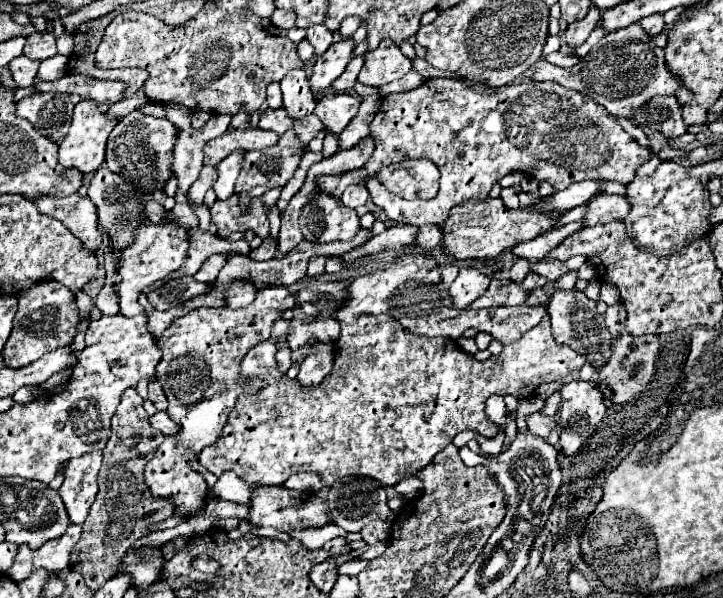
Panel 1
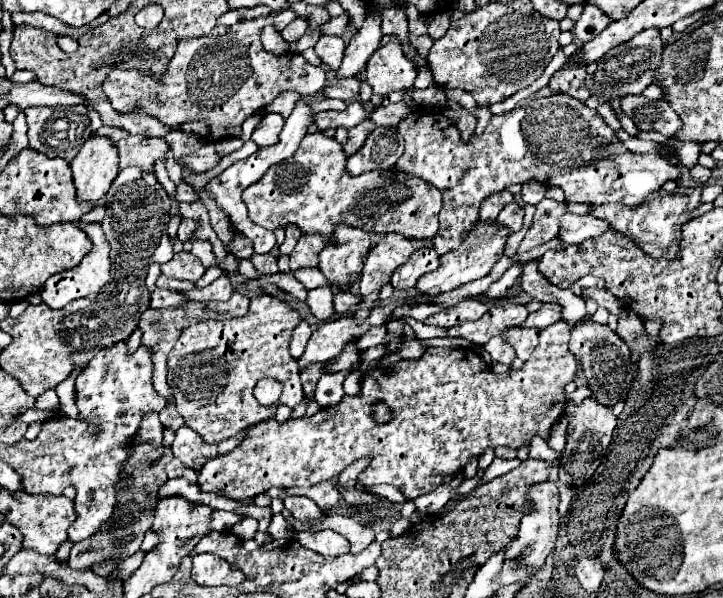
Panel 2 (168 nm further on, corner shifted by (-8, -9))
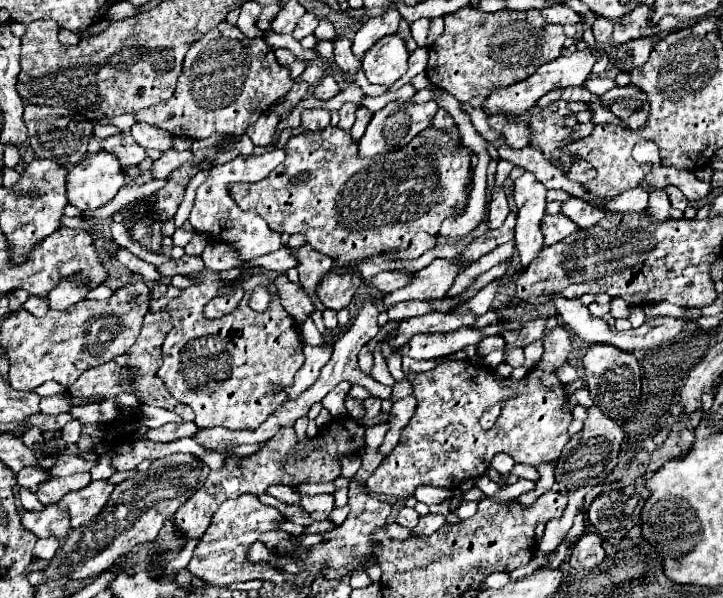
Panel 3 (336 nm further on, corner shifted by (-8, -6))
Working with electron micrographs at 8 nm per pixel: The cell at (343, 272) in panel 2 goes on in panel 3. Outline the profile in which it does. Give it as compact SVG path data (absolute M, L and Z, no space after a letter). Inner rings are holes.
M350 264L350 270L340 274L340 272L326 272L322 278L320 278L320 284L318 284L318 298L322 300L322 304L326 308L332 308L332 310L340 310L340 308L346 308L354 296L354 292L358 290L358 286L362 284L362 276L358 270L352 270L354 264Z

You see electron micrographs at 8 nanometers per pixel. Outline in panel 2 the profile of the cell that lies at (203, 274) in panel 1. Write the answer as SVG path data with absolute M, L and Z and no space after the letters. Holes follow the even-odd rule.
M222 275L212 285L204 287L204 289L184 291L184 297L192 299L192 301L228 301L232 297L232 291L234 289L232 289L228 275Z

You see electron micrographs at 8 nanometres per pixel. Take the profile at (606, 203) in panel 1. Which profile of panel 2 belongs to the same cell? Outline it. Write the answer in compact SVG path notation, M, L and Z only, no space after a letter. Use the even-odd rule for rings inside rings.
M566 213L560 219L558 239L564 243L582 243L584 239L598 237L608 229L608 223L592 215L572 215Z

